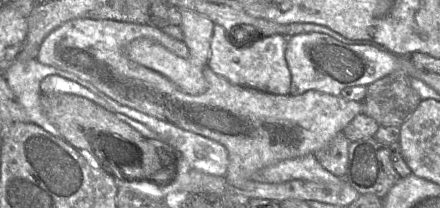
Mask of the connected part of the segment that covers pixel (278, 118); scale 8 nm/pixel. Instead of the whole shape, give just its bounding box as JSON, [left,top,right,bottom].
[36,18,364,186]

